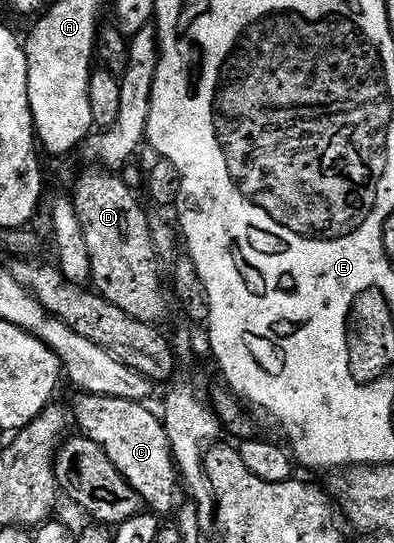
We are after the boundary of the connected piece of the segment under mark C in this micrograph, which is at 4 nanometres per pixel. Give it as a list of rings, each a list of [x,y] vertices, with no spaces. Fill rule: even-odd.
[[[80,394],[78,398],[75,411],[73,407],[73,419],[79,422],[83,430],[80,432],[105,449],[109,461],[117,465],[117,473],[133,485],[140,500],[155,515],[174,516],[185,502],[185,488],[179,478],[179,468],[171,458],[169,437],[163,428],[162,418],[156,412],[154,415],[143,403],[100,395]]]

